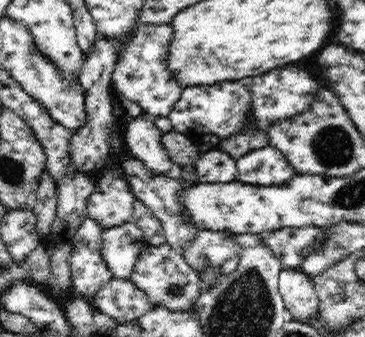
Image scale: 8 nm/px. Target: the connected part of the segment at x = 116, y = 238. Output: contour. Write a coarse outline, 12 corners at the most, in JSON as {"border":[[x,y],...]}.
{"border":[[132,221],[104,229],[101,253],[113,278],[127,280],[147,246]]}

